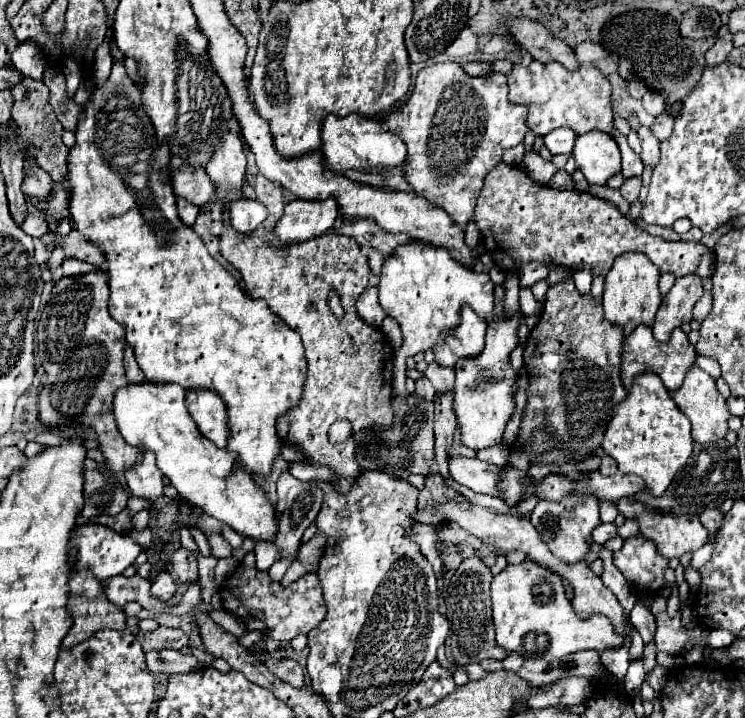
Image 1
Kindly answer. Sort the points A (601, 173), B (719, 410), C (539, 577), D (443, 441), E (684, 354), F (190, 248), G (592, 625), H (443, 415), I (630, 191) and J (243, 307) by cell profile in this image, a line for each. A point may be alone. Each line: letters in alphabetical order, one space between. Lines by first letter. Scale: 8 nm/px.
A
B
C G
D H
E
F J
I

